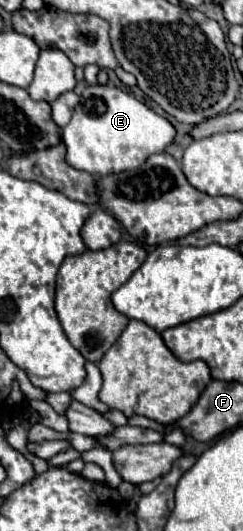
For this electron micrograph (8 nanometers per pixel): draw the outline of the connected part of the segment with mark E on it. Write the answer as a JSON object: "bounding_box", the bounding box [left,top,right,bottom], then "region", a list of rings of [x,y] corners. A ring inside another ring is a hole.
{"bounding_box":[62,84,176,176],"region":[[[110,84],[86,86],[72,120],[62,128],[66,162],[76,170],[100,176],[118,174],[144,164],[150,154],[162,152],[174,136],[176,130],[164,116],[158,116],[144,102]]]}

